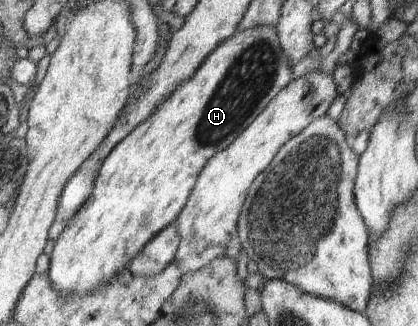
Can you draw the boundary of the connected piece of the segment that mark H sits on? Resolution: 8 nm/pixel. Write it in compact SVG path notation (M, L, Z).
M264 25L255 26L249 29L237 29L237 31L227 38L222 44L219 44L206 58L205 61L198 67L198 70L193 74L192 78L187 78L182 81L180 85L174 88L173 92L168 94L166 98L150 113L150 116L146 118L144 122L141 122L130 131L130 134L126 135L111 151L108 157L104 159L102 166L100 167L98 176L96 177L92 194L90 198L87 198L87 202L83 202L80 210L71 218L70 223L66 225L66 228L62 231L62 234L55 240L54 248L50 253L50 265L47 272L51 285L62 295L71 297L72 295L90 294L97 289L98 285L102 283L114 282L116 278L116 272L127 268L129 262L141 253L141 250L146 246L146 243L154 236L157 235L160 230L165 229L170 225L172 221L176 220L180 211L187 203L188 197L196 184L198 175L202 172L206 163L221 150L224 150L227 146L230 146L239 134L242 134L243 130L246 130L250 123L254 122L254 119L268 106L268 103L290 82L293 81L293 71L291 68L291 62L284 54L281 47L277 28Z

